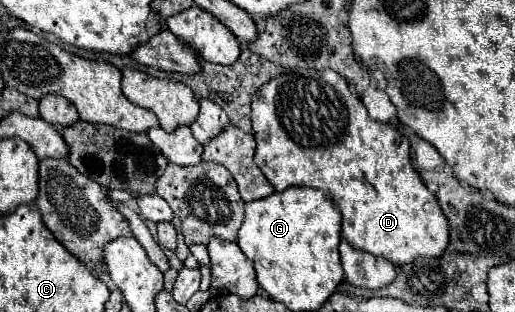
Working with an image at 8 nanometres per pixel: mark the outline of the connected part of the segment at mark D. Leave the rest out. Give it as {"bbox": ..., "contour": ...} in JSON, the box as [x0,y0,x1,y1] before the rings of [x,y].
{"bbox":[252,69,450,265],"contour":[[[296,69],[296,71],[288,71],[288,75],[280,75],[272,81],[268,81],[266,85],[262,85],[262,89],[258,89],[258,93],[254,95],[252,101],[252,127],[254,127],[254,137],[256,137],[256,155],[254,161],[260,167],[260,171],[264,173],[266,179],[270,179],[270,183],[276,187],[276,191],[284,191],[292,185],[304,185],[304,187],[314,187],[320,191],[330,193],[332,201],[336,203],[336,207],[342,213],[342,237],[354,247],[354,249],[362,249],[366,253],[372,253],[376,257],[384,257],[388,261],[392,261],[394,265],[406,265],[410,261],[414,261],[416,257],[442,257],[448,245],[448,237],[450,237],[450,229],[448,229],[448,219],[444,217],[444,213],[440,211],[440,205],[436,201],[436,197],[426,189],[424,181],[420,179],[420,175],[414,171],[412,161],[410,161],[410,143],[406,137],[402,137],[392,125],[382,123],[382,121],[374,121],[364,103],[358,99],[356,93],[350,91],[348,81],[338,75],[332,69],[324,69],[324,71],[312,71],[312,69]]]}

